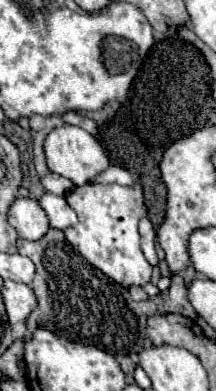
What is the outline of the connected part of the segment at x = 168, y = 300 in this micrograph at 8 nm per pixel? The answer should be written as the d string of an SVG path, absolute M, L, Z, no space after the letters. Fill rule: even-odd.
M50 229L38 241L28 241L20 237L18 253L30 257L36 265L36 275L30 287L36 293L38 307L28 317L26 339L30 339L34 329L42 325L54 333L64 333L60 337L80 341L86 345L96 345L110 355L128 355L130 351L134 355L142 349L142 343L146 339L146 319L150 315L172 311L192 321L198 317L186 297L186 285L178 275L174 277L170 289L140 303L136 303L130 297L128 289L116 285L116 301L114 301L114 281L108 279L96 267L92 267L84 257L80 257L70 247L64 233L58 229Z

